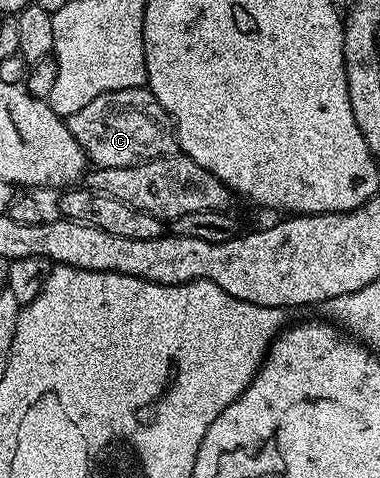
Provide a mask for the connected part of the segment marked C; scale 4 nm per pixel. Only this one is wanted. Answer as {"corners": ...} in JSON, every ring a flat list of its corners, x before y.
{"corners":[[146,87,104,93,90,99,88,105,76,109,76,113,65,116,65,121,94,167,136,165,149,159,162,159,179,150,174,120]]}

